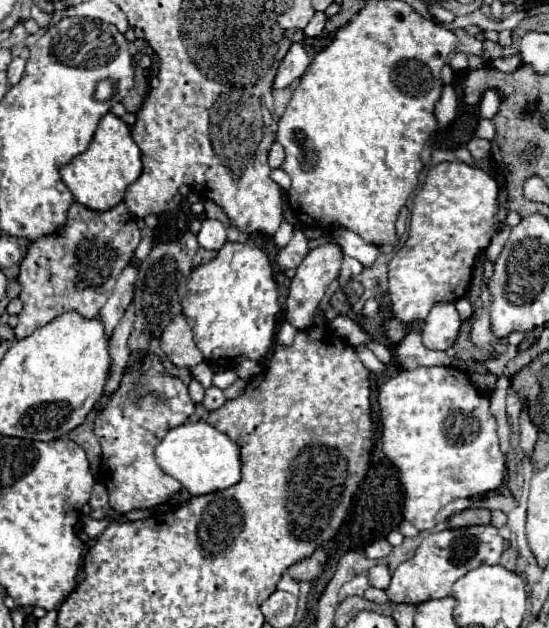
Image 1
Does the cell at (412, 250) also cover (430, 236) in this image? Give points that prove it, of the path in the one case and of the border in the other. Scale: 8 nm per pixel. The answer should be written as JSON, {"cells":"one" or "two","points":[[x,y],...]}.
{"cells":"one","points":[[422,244]]}

